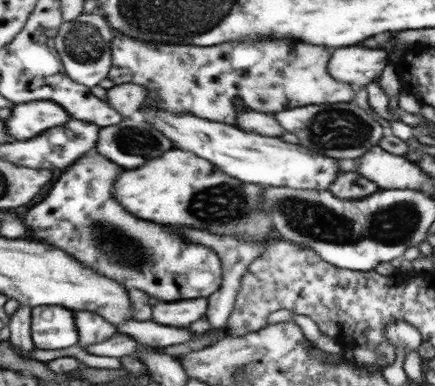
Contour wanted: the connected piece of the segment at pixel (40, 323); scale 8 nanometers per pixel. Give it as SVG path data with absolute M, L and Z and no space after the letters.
M66 307L34 309L34 341L38 349L68 349L80 343L76 313Z

